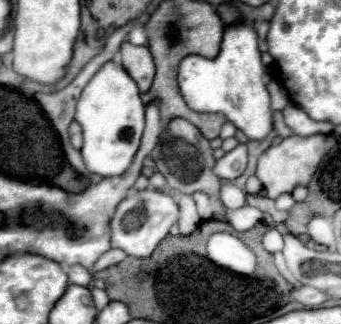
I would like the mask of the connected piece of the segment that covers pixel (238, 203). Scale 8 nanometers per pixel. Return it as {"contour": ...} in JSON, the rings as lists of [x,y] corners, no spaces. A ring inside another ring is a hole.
{"contour":[[[222,183],[220,187],[220,199],[228,209],[238,209],[246,203],[246,195],[240,187],[234,187],[230,183]]]}

